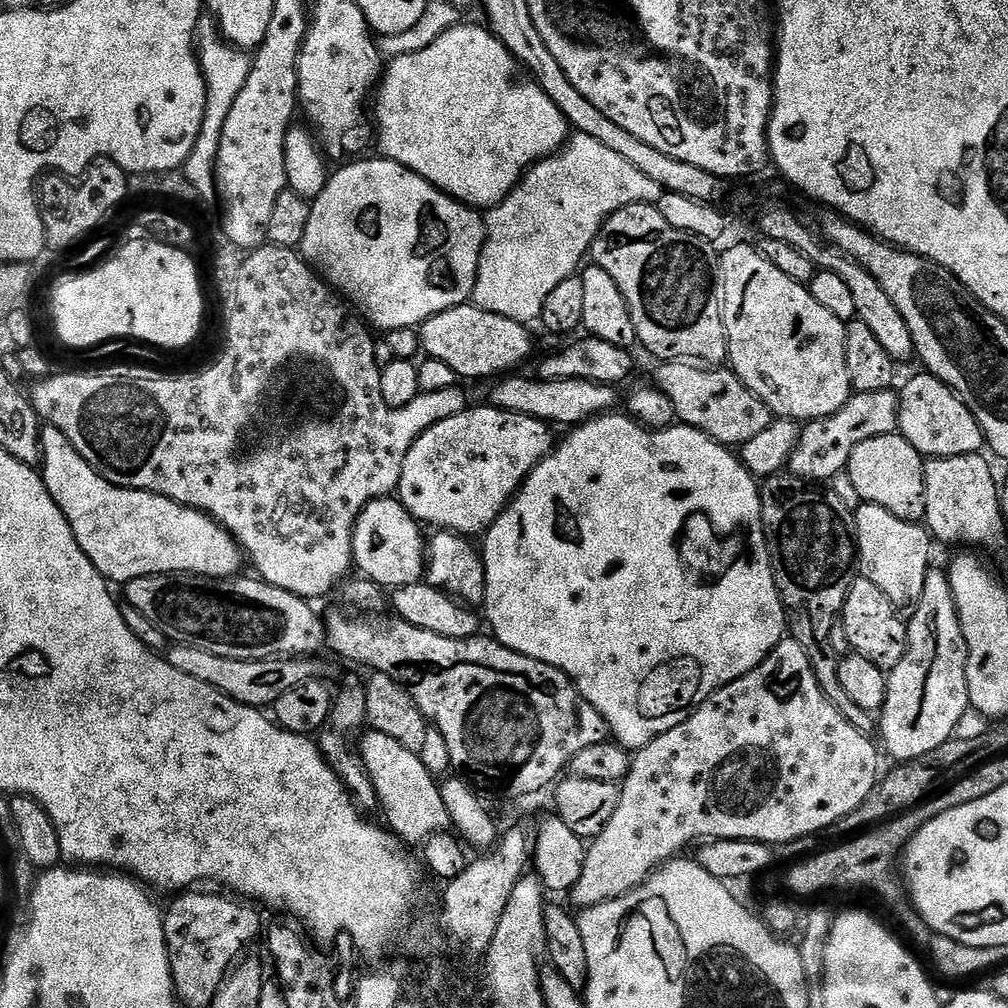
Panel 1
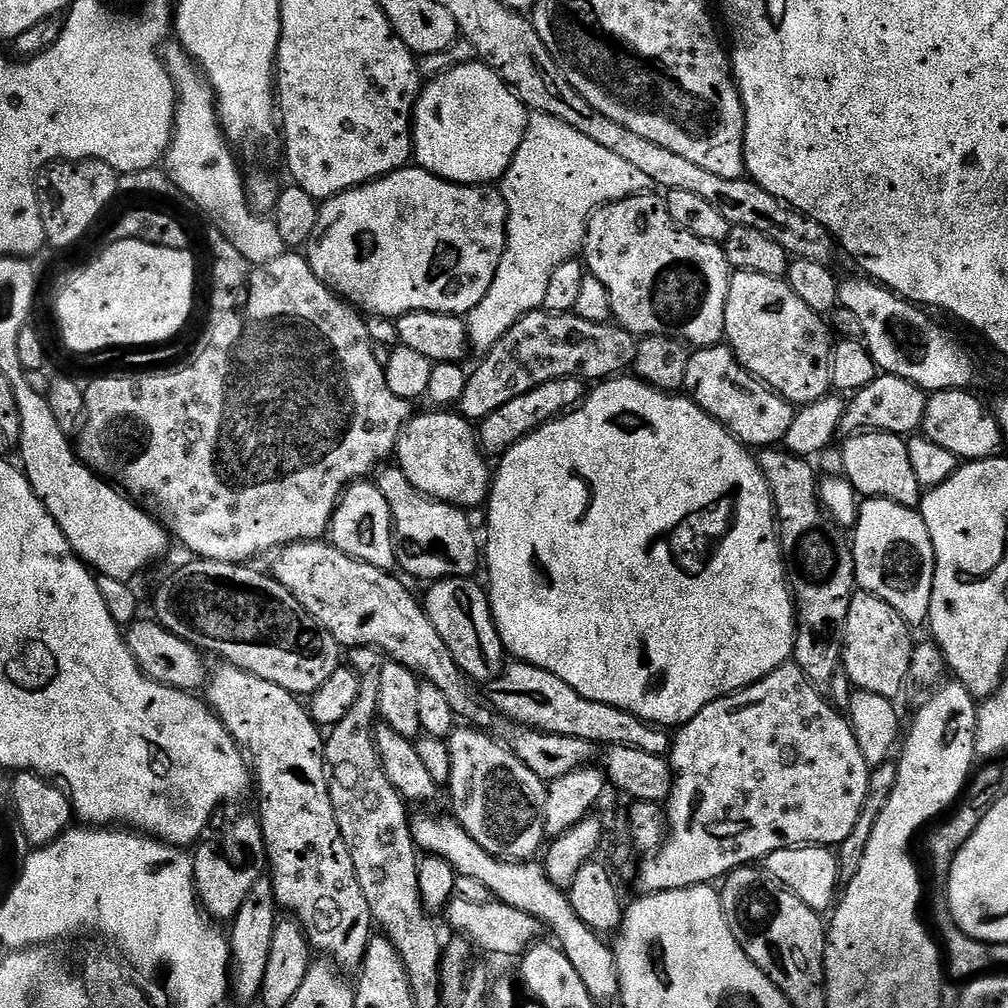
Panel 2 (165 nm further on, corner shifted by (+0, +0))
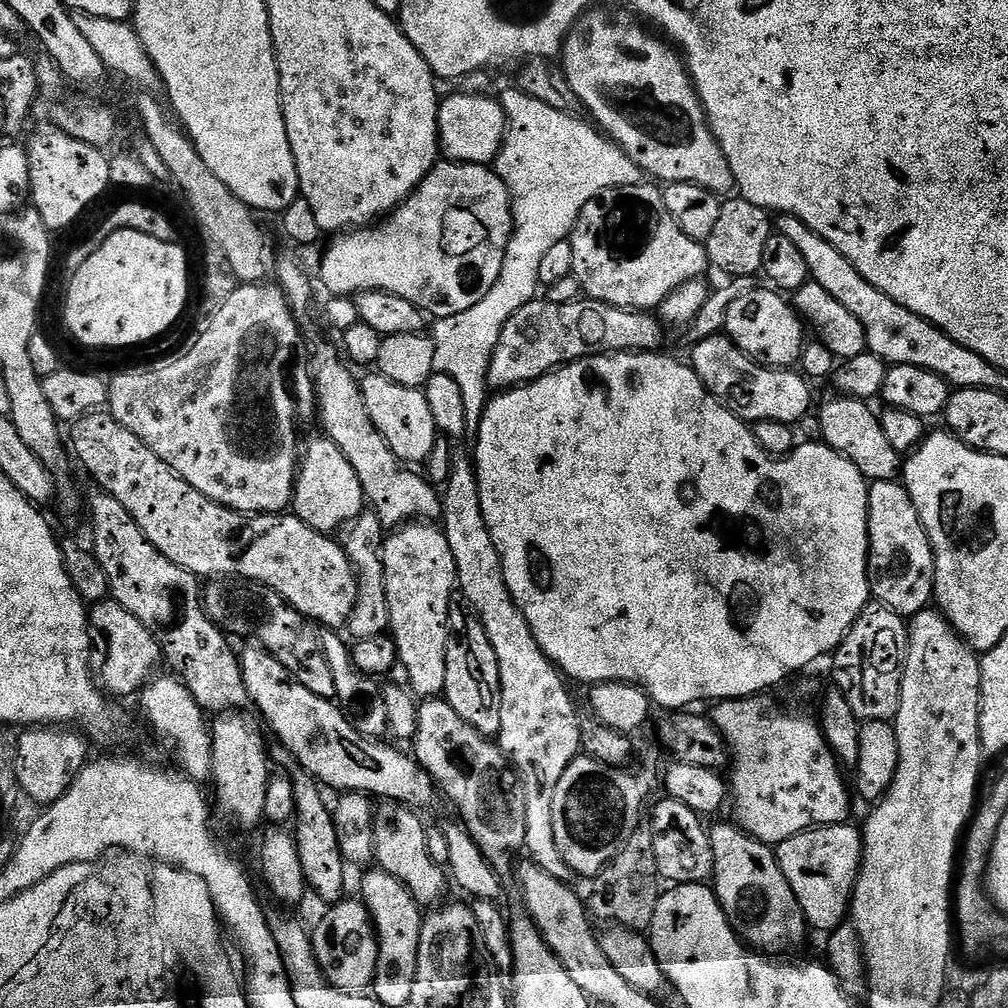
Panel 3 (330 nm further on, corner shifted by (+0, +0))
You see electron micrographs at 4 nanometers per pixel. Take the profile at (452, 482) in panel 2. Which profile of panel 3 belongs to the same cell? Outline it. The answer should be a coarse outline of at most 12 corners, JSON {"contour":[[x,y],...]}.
{"contour":[[373,374],[360,392],[374,426],[405,464],[438,439],[423,391]]}

